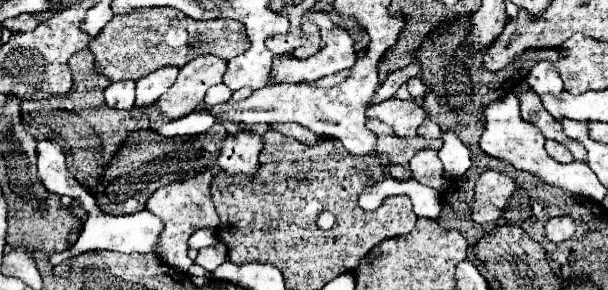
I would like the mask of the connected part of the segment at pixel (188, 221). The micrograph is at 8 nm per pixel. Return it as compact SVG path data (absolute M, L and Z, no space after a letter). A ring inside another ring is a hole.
M207 169L203 173L197 173L193 179L163 185L147 199L147 209L165 221L165 231L161 233L163 255L167 263L179 271L187 271L187 267L191 265L191 259L187 257L187 239L197 229L217 227L217 213L215 213L215 205L211 201L211 191L209 191L211 179L213 179L213 171Z

